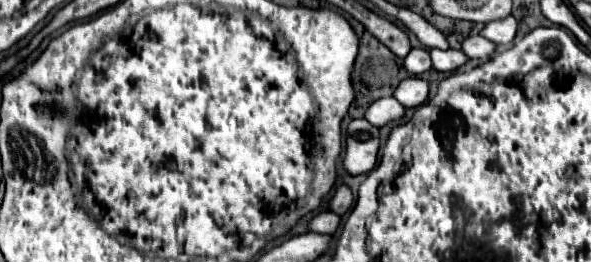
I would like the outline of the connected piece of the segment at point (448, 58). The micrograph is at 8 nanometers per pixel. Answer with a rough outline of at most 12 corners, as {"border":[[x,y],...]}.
{"border":[[431,50],[433,68],[455,72],[469,58],[461,50]]}

